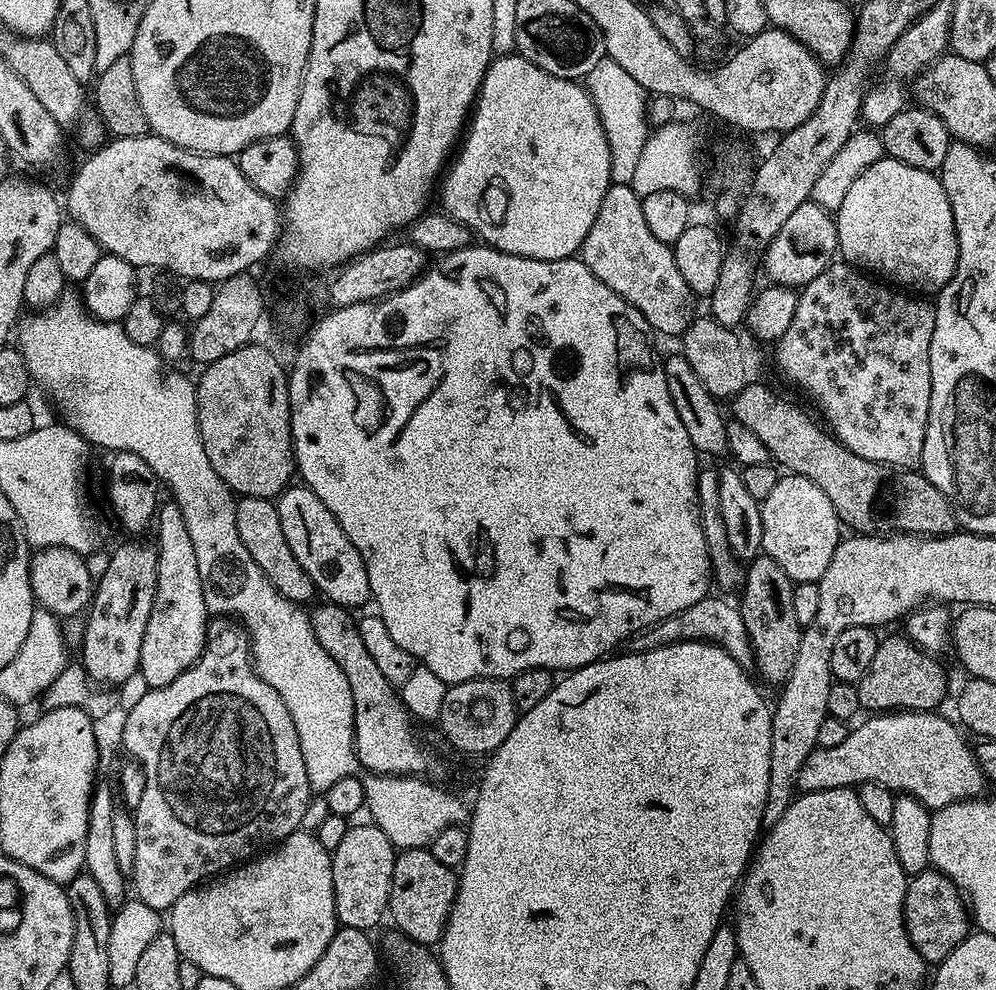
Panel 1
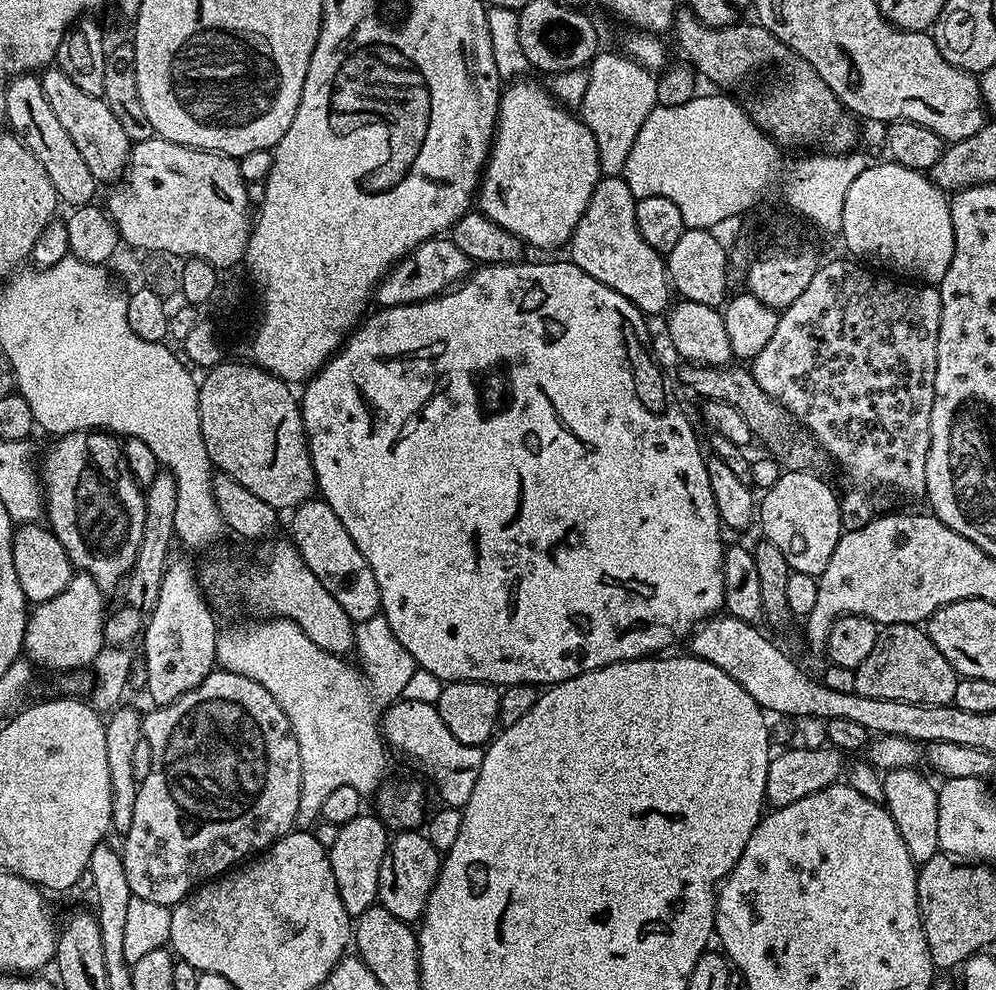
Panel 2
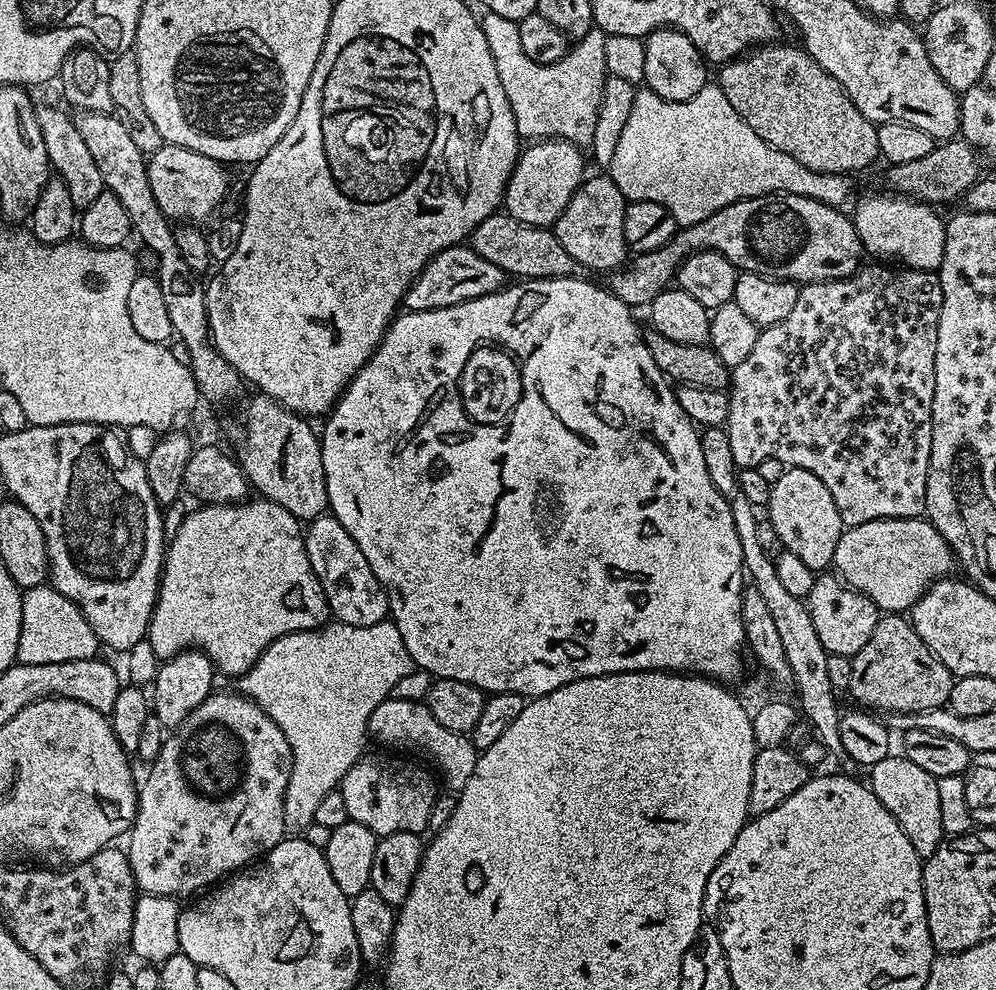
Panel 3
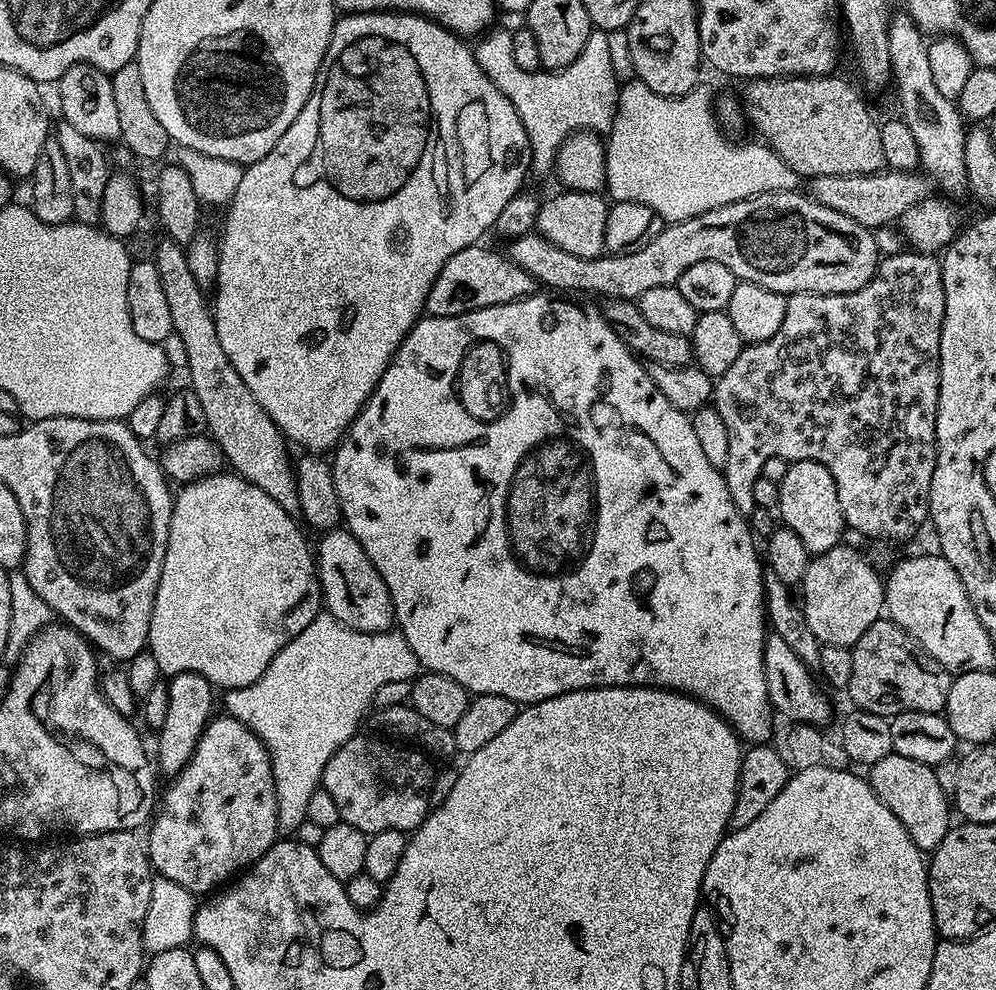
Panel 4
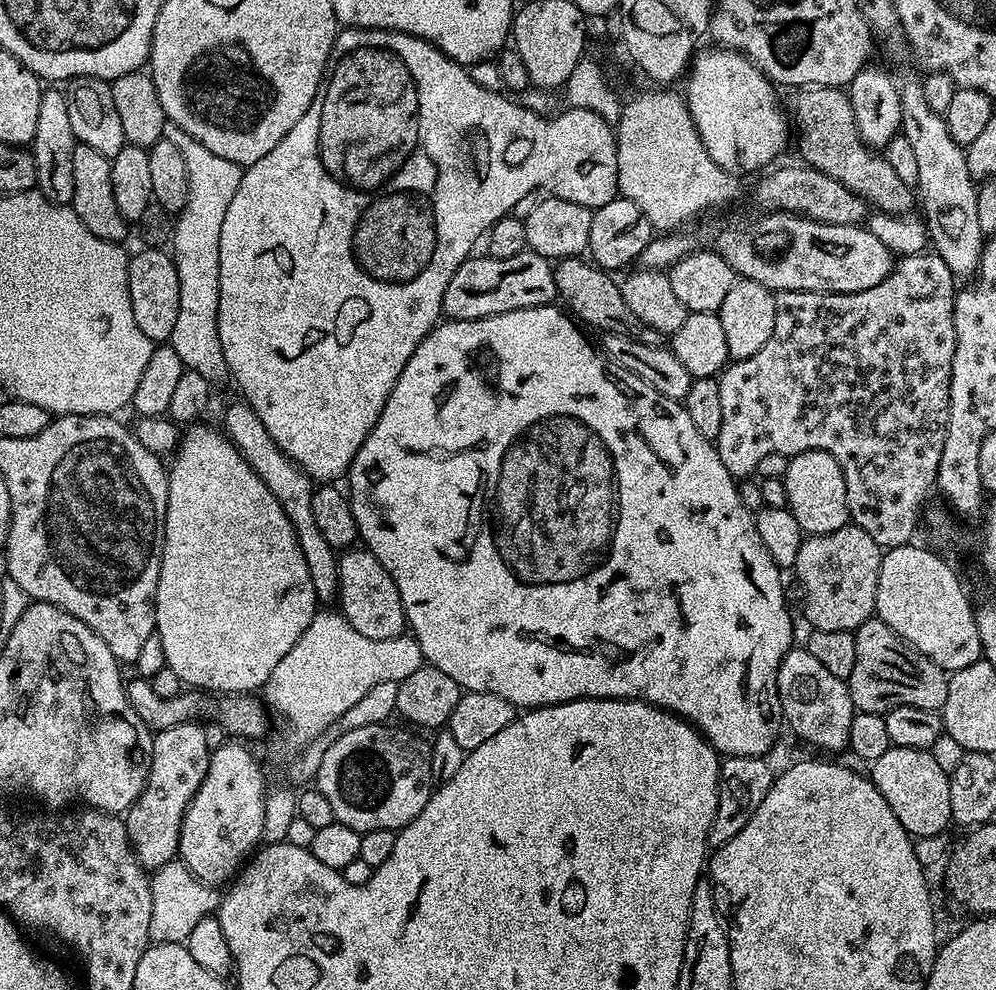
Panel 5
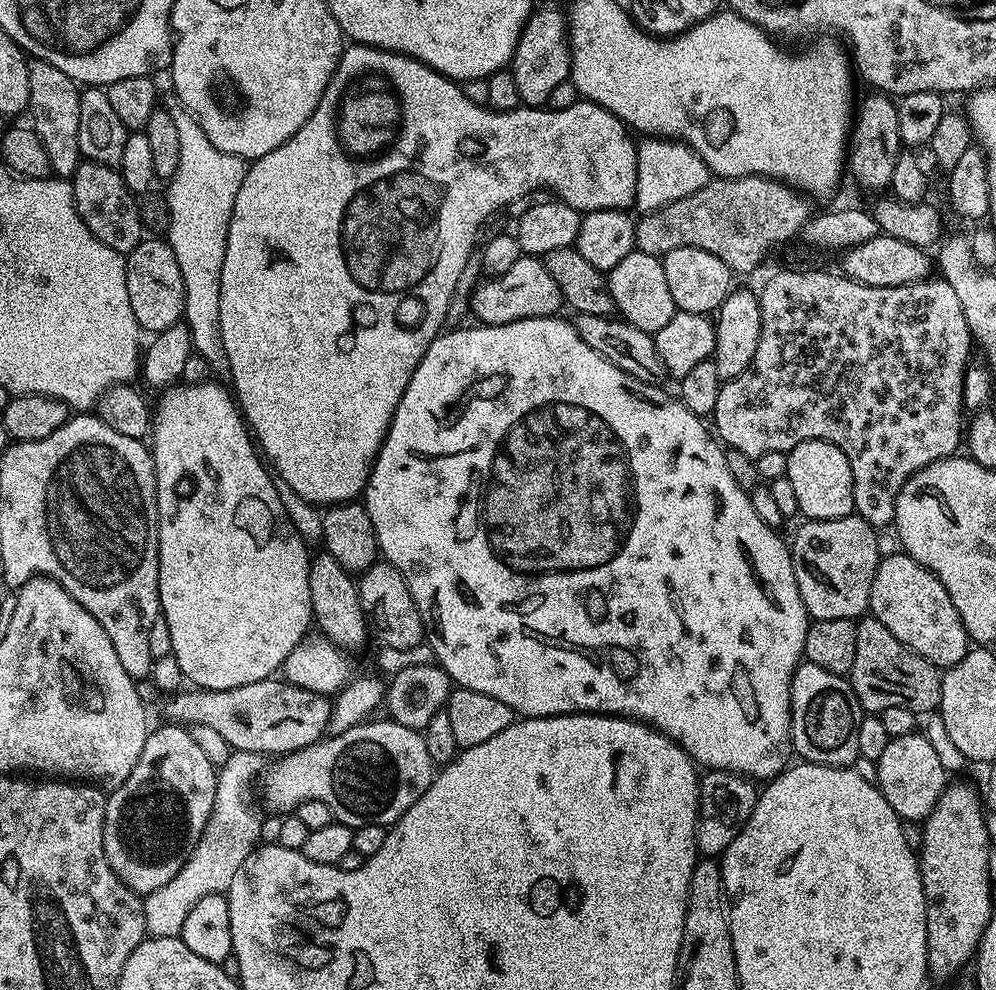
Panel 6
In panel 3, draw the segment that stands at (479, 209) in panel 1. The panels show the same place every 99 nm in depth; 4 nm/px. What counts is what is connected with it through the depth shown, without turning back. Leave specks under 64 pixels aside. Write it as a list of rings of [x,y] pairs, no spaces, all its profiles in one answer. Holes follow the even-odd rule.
[[[541,139],[529,143],[516,159],[512,177],[504,191],[502,204],[509,216],[536,228],[555,225],[585,179],[584,156],[580,152],[583,151],[568,140]]]

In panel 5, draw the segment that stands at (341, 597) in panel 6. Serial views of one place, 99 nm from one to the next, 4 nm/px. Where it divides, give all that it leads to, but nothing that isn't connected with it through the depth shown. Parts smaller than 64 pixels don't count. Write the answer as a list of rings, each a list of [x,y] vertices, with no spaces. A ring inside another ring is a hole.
[[[237,402],[225,410],[222,431],[240,451],[242,458],[246,458],[254,474],[258,474],[258,478],[266,482],[270,494],[278,498],[278,506],[282,506],[286,518],[290,518],[294,534],[298,538],[298,546],[302,546],[302,554],[306,557],[306,570],[310,570],[310,582],[314,582],[317,601],[335,601],[340,590],[340,561],[337,549],[332,548],[330,542],[326,542],[326,537],[322,530],[318,530],[314,519],[314,481],[280,449],[274,438],[270,438],[266,426],[262,426],[262,418],[258,418],[258,414],[254,414],[248,404]]]

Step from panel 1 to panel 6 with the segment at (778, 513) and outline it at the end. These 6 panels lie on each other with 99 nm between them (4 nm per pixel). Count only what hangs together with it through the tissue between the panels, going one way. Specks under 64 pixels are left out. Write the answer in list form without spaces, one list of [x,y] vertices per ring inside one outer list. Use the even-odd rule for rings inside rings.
[[[825,440],[798,442],[788,452],[788,481],[798,497],[798,513],[804,520],[829,520],[853,515],[852,471],[838,446]]]

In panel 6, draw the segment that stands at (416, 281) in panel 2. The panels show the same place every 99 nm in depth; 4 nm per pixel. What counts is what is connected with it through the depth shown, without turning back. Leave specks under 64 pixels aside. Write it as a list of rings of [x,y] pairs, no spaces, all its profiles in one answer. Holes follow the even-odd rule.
[[[520,255],[518,262],[501,276],[488,276],[481,279],[470,295],[470,312],[476,315],[481,325],[509,324],[526,318],[555,316],[564,304],[558,290],[558,282],[546,270],[543,259],[534,256]]]

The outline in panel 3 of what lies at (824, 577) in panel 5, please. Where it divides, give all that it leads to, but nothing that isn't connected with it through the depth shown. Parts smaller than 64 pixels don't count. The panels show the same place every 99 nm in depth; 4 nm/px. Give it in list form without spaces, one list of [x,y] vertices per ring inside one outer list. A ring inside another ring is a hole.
[[[832,574],[817,575],[814,590],[806,598],[808,613],[814,622],[822,646],[829,656],[856,656],[866,642],[870,642],[870,634],[874,634],[874,626],[880,621],[881,611],[869,596],[863,596],[847,587],[843,580]]]

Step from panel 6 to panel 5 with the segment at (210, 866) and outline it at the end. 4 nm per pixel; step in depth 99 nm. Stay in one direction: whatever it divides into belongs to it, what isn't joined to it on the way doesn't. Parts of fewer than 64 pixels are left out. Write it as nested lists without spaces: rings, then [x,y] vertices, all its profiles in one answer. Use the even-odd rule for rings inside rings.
[[[179,858],[151,873],[152,905],[150,906],[150,941],[152,944],[184,944],[190,930],[219,909],[221,893],[211,884],[204,884]]]

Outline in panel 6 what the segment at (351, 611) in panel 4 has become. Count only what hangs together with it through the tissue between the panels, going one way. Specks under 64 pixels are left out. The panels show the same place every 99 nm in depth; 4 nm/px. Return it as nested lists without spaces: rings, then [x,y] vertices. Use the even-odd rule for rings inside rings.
[[[377,562],[362,573],[358,580],[360,602],[365,618],[370,621],[370,632],[385,648],[406,650],[425,643],[424,623],[418,614],[418,606],[396,567],[387,562]]]

